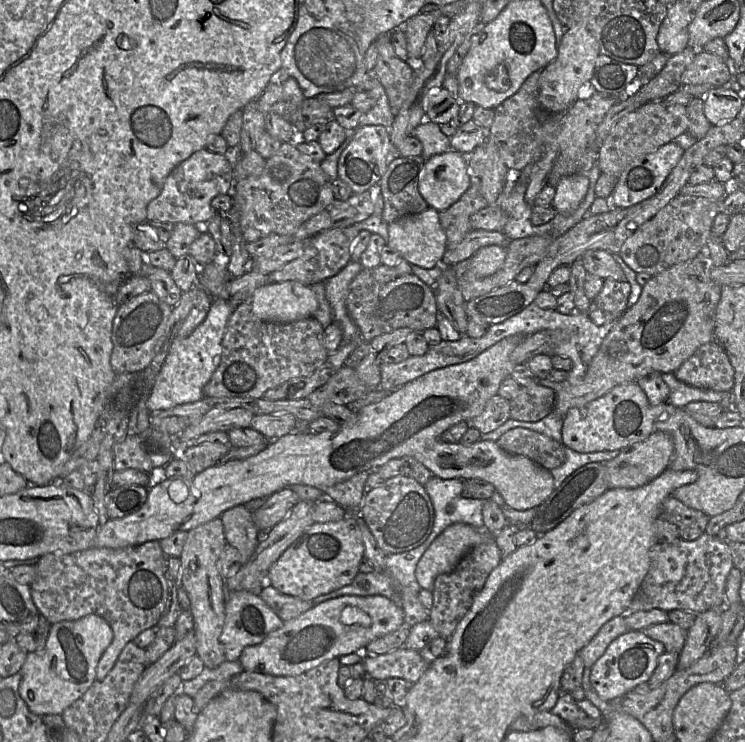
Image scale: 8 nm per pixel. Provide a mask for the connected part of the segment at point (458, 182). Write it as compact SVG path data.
M449 150L425 161L419 176L419 192L430 207L439 212L446 210L469 189L467 156Z

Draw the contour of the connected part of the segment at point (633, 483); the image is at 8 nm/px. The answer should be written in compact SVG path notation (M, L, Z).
M653 431L647 439L621 450L618 456L605 463L607 487L637 488L647 484L668 468L673 453L672 437L662 431Z

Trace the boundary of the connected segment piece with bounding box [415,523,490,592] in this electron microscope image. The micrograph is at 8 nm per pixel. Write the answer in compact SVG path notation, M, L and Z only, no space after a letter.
M468 524L447 527L428 547L416 566L416 580L424 590L432 592L437 576L454 570L460 559L481 544L488 534Z

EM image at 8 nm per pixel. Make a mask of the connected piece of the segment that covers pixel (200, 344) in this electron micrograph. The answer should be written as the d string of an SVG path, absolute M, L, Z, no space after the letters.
M212 299L205 320L189 336L174 338L146 400L151 413L204 398L203 388L220 363L223 336L228 319L236 306L229 300Z

